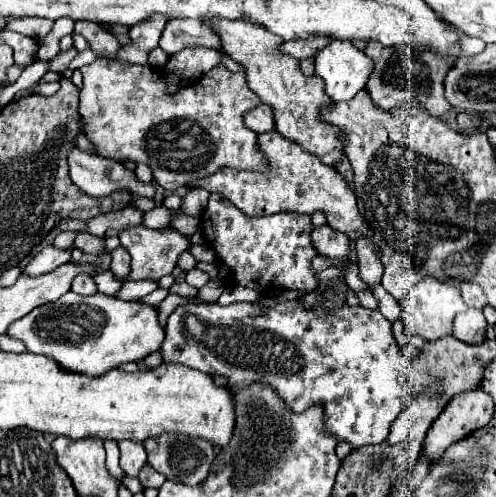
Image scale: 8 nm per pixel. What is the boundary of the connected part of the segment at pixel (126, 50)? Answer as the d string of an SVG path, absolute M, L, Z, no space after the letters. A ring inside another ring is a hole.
M156 18L148 26L132 26L130 28L130 42L120 46L116 52L118 60L126 60L130 64L148 66L148 54L158 46L160 34L164 30L164 18Z

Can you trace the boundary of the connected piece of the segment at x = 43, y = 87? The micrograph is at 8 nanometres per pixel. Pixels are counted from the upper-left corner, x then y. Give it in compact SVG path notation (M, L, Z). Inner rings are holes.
M38 82L33 88L28 90L21 90L14 96L14 98L20 98L20 96L27 96L28 94L40 94L44 96L51 96L55 94L60 88L60 82L48 82L40 83Z

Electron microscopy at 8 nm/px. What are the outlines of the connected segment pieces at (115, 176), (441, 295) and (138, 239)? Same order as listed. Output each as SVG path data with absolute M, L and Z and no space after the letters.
M78 148L72 150L68 162L72 182L76 182L76 186L80 186L80 190L84 190L92 198L106 198L118 190L154 198L154 186L148 182L140 182L136 172L124 168L122 162L94 156Z
M426 276L402 300L402 322L406 326L408 336L420 334L428 340L438 340L452 332L452 318L464 310L468 310L468 306L456 286L450 286L434 276Z
M172 226L168 228L160 228L160 230L152 230L152 228L128 228L120 232L120 242L122 246L130 252L132 256L132 272L130 272L130 280L142 280L142 278L150 278L150 280L160 280L166 274L172 274L178 256L186 250L192 248L192 240L190 236L180 234L178 230L174 230Z

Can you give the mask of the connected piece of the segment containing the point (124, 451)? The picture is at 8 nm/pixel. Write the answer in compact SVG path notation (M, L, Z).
M136 440L120 442L120 466L128 476L138 476L144 464L146 464L146 450L142 442Z

